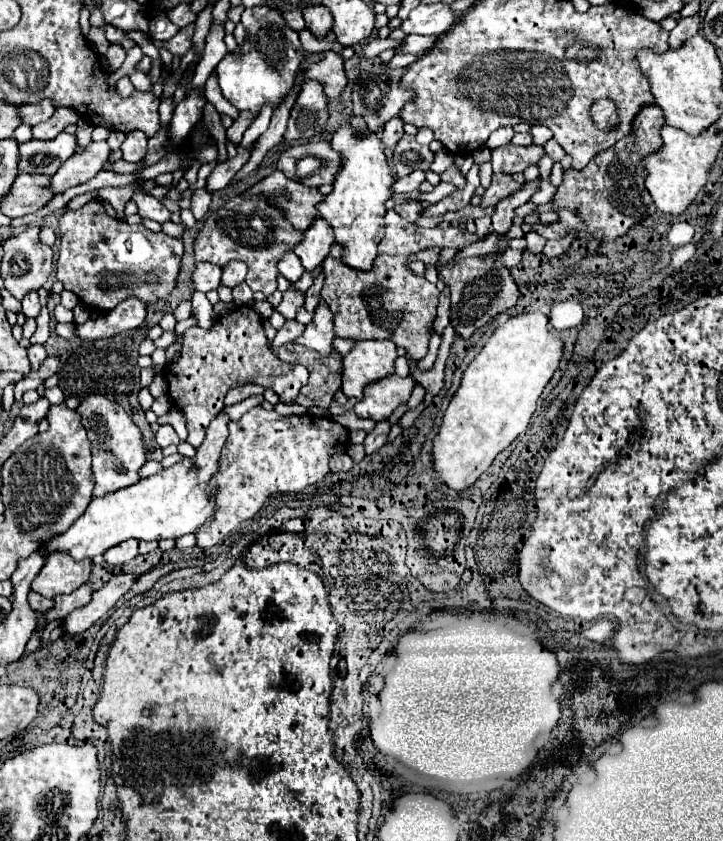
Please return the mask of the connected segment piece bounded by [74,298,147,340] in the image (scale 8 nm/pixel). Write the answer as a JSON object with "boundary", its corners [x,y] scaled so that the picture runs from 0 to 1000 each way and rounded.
{"boundary":[[[177,354],[166,359],[155,371],[122,378],[116,385],[102,385],[102,400],[111,404],[136,404],[136,402],[152,402],[172,392],[185,392],[202,379],[202,366],[191,354]]]}

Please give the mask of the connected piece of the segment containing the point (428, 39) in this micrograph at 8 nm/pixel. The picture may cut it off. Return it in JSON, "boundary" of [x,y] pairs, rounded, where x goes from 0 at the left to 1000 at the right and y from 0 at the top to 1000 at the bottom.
{"boundary":[[[567,40],[559,48],[559,55],[548,57],[550,62],[570,62],[570,64],[586,64],[589,59],[595,59],[603,50],[603,43],[578,43],[578,40]]]}

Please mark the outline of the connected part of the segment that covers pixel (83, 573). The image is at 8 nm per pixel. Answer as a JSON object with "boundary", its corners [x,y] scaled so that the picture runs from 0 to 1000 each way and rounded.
{"boundary":[[[75,656],[69,659],[64,673],[44,692],[44,704],[53,704],[61,711],[75,711],[80,706],[97,706],[100,702],[111,699],[124,685],[127,668],[116,663],[113,668],[102,668],[97,659]]]}

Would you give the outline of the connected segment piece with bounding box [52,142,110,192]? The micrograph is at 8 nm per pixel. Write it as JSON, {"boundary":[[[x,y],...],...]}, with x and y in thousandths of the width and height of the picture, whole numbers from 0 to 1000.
{"boundary":[[[124,169],[113,181],[97,185],[97,193],[89,193],[80,205],[72,209],[72,226],[89,228],[100,221],[116,219],[133,209],[144,193],[152,185],[152,174],[147,169]]]}

